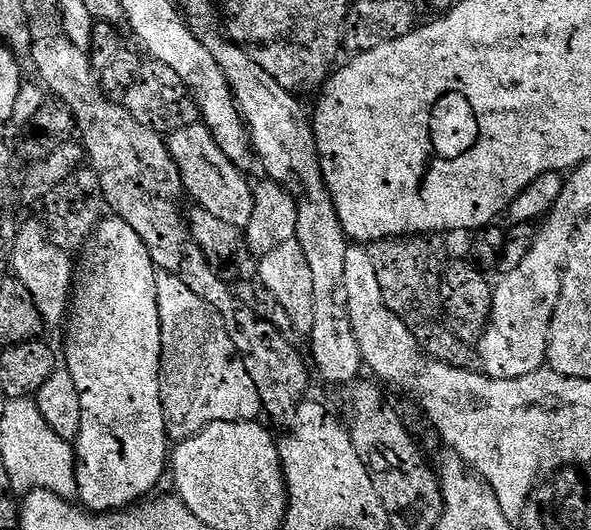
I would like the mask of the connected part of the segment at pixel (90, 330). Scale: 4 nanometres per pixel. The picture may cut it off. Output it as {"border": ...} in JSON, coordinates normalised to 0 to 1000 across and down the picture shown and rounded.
{"border":[[[198,408],[171,413],[137,470],[135,485],[139,489],[130,489],[125,511],[115,613],[110,617],[112,675],[108,668],[108,694],[129,725],[129,740],[135,740],[139,779],[135,815],[129,828],[129,940],[154,968],[191,968],[239,949],[249,936],[259,934],[274,892],[284,887],[281,779],[271,755],[274,621],[271,581],[264,574],[269,511],[257,483],[250,483],[250,468],[244,468],[244,453],[223,438],[223,423]]]}

